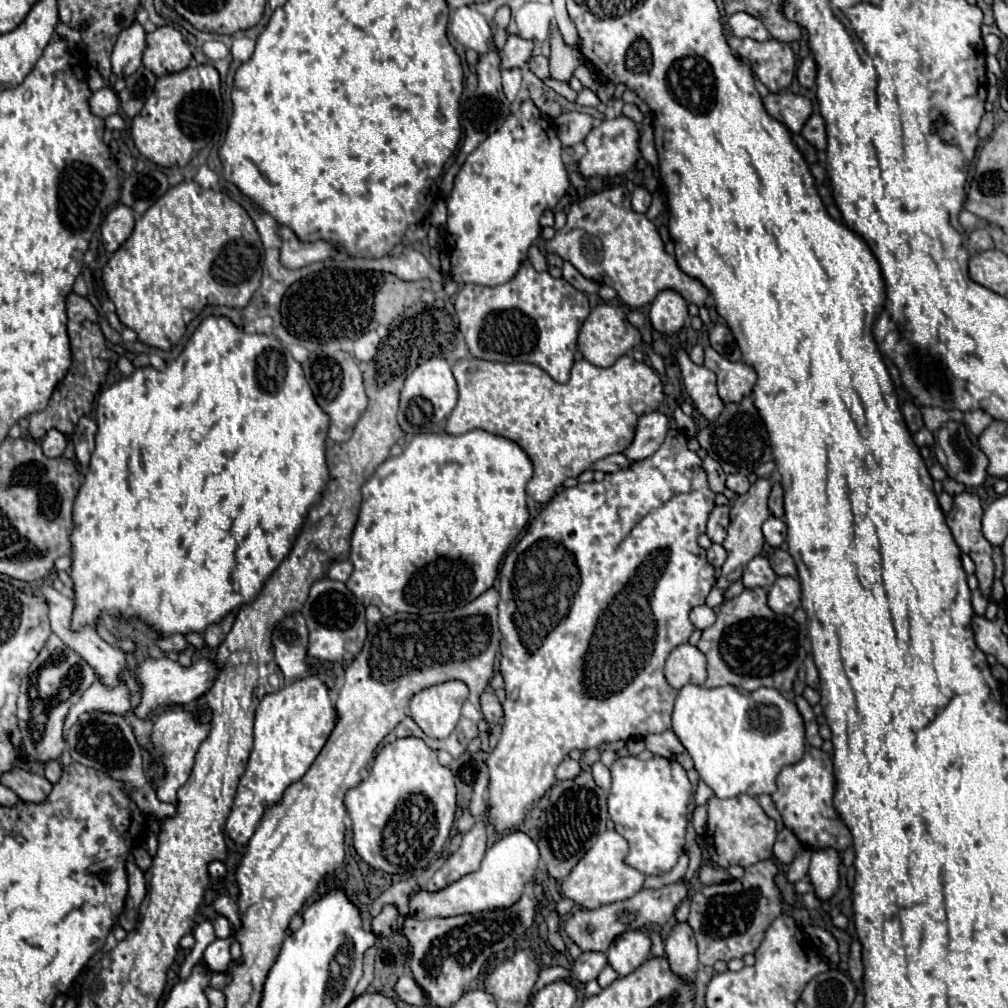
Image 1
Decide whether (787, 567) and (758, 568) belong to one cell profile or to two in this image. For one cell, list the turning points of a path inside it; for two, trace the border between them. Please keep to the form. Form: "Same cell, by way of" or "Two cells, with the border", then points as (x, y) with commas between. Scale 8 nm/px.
Two cells, with the border (768, 555), (769, 563), (771, 564), (772, 570), (774, 570), (777, 576)

